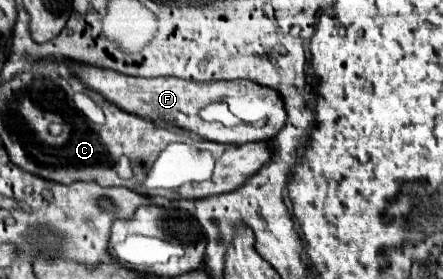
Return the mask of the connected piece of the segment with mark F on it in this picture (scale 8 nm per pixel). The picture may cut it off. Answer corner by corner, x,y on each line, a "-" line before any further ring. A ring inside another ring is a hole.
68,62
68,68
76,72
76,76
90,86
92,90
100,92
108,102
116,104
118,108
132,112
142,118
150,120
162,120
166,124
172,124
176,128
188,130
192,134
198,134
204,140
220,142
220,144
246,144
246,142
266,142
272,136
280,132
280,126
286,122
286,112
280,96
276,90
258,86
248,80
236,80
236,82
190,82
190,80
180,80
180,78
134,78
134,76
124,76
112,70
80,64
80,62
-
212,102
226,102
230,112
248,122
246,126
232,126
226,128
222,124
212,124
200,118
200,110
-
258,120
266,120
264,126
254,128
252,124

